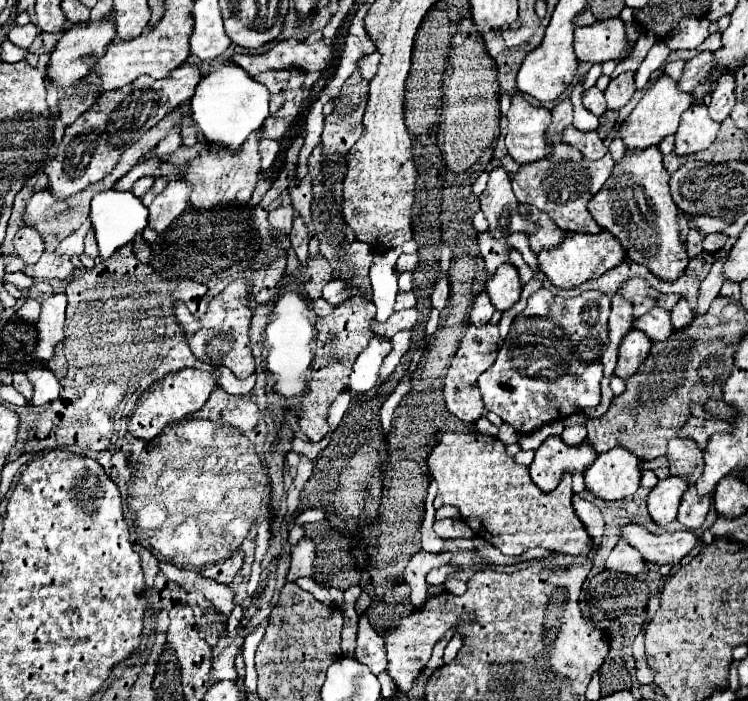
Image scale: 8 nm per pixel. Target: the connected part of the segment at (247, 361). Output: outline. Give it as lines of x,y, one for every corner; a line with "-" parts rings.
234,280
220,296
216,296
210,302
208,314
202,320
192,316
182,302
174,304
174,314
186,332
186,340
188,340
194,356
212,366
226,366
238,378
248,378
250,374
254,374
254,358
252,358
250,338
248,338
252,310
246,304
242,304
242,298
248,296
246,284
248,284
248,280

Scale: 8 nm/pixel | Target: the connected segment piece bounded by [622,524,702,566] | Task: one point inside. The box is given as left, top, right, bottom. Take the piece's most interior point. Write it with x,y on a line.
669,548

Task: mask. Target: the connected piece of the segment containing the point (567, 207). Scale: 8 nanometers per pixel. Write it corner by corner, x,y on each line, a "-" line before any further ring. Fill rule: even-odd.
564,100
552,110
552,122
546,130
546,136
550,136
550,146
552,146
550,158
520,166
516,176
512,178
512,188
520,204
532,204
540,212
546,212
548,216
552,216
550,220
554,220
560,230
598,234
602,228
596,224
586,204
604,186
604,182
608,180
614,168
614,162
610,154
606,154
602,160
596,162
582,160
582,154
576,148
562,142
562,132
570,124
572,124
572,104
570,100

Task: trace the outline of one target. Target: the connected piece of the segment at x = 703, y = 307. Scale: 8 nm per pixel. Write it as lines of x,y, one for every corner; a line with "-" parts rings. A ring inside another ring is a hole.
718,258
718,260
712,264
710,274
702,280
702,284
700,284
700,296
698,296
698,304
696,304
696,308
694,308
694,314
706,314
708,308
710,308
710,304
712,304
712,300
718,296
720,286
722,286
722,282
724,282
724,278
720,276
722,264
724,264
724,258

